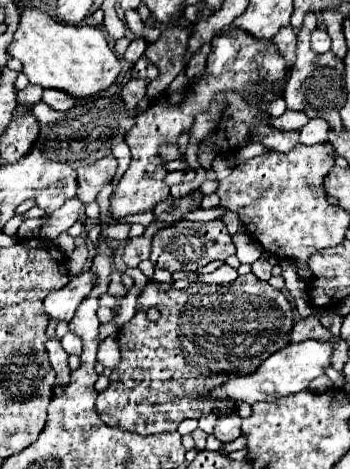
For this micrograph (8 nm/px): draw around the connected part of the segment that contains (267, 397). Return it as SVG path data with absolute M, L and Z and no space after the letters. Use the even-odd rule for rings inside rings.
M303 341L297 345L287 345L285 349L279 349L277 353L273 353L269 359L265 359L253 373L243 375L243 377L233 377L229 379L225 385L213 389L213 391L205 391L201 393L203 399L213 399L217 405L213 407L215 415L231 415L237 413L239 403L259 403L259 401L275 401L281 399L285 395L291 393L299 393L303 389L309 387L309 381L317 379L319 375L325 373L325 369L329 367L329 357L333 353L333 343L321 343L321 341ZM231 403L231 405L227 405Z

